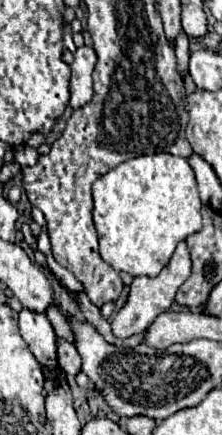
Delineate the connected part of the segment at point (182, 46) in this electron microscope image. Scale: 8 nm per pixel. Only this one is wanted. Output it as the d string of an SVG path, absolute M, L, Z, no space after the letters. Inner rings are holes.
M181 33L175 41L175 55L177 55L177 73L181 79L187 75L187 61L189 61L189 39L185 33Z

